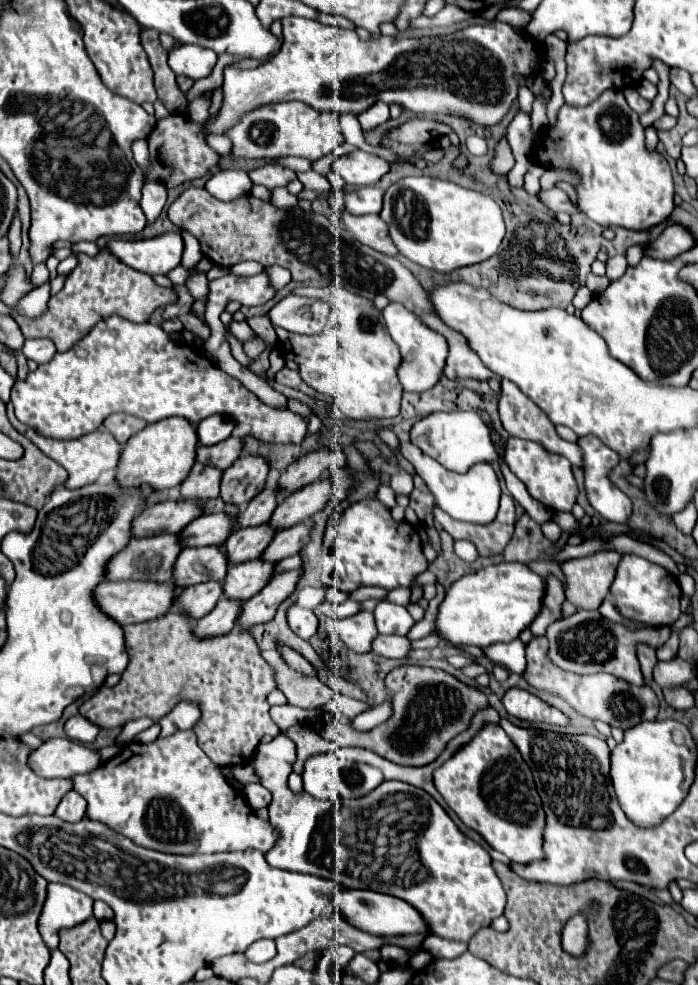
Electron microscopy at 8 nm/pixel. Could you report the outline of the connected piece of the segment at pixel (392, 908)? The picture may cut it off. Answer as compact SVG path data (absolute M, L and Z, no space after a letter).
M343 888L339 892L331 892L331 906L335 914L339 914L347 924L351 924L357 930L375 934L375 936L397 936L397 934L415 934L415 932L427 932L425 920L421 920L419 912L411 908L411 904L389 896L379 894L373 890L351 890Z

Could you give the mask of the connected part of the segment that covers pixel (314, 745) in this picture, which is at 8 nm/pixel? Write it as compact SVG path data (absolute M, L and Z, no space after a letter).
M291 726L291 728L283 730L283 734L296 745L297 760L295 760L292 768L297 774L303 772L303 764L305 764L307 758L311 758L315 754L323 754L323 752L333 752L337 748L335 742L321 738L309 726Z

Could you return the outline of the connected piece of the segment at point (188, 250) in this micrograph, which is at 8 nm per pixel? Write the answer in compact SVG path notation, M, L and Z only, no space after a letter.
M181 230L181 236L183 236L183 242L185 242L185 252L183 252L181 266L187 268L187 270L195 270L193 266L203 258L201 248L199 248L199 242L197 242L197 240L193 238L193 234L189 234L187 230Z

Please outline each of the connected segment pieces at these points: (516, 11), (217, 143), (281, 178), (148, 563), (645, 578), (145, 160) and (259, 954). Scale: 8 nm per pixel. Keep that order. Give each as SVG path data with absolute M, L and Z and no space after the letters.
M505 8L503 12L499 12L499 16L495 18L497 22L507 22L513 28L525 28L531 22L533 12L521 10L521 8Z
M209 134L207 144L219 154L219 156L229 156L231 154L231 140L225 134Z
M269 164L269 166L263 166L263 168L251 170L249 178L255 184L263 184L263 186L267 186L271 190L275 186L287 186L287 182L295 178L295 172L293 170L287 170L283 166L271 166Z
M159 534L147 538L133 538L123 552L119 552L107 564L109 580L171 580L173 566L183 550L179 534Z
M633 554L623 556L623 560L617 568L615 582L611 586L611 596L623 618L627 618L631 622L639 622L645 628L671 626L681 614L681 610L679 610L681 588L679 588L675 576L671 572L667 572L665 568L661 568L645 558L633 556Z
M135 140L135 144L131 146L131 150L133 150L133 154L135 154L137 164L139 164L143 170L147 170L147 168L149 168L149 164L151 164L151 160L149 160L147 140Z
M259 940L245 952L245 956L251 962L257 962L257 964L271 960L275 954L277 954L277 950L275 950L275 942L273 940Z

